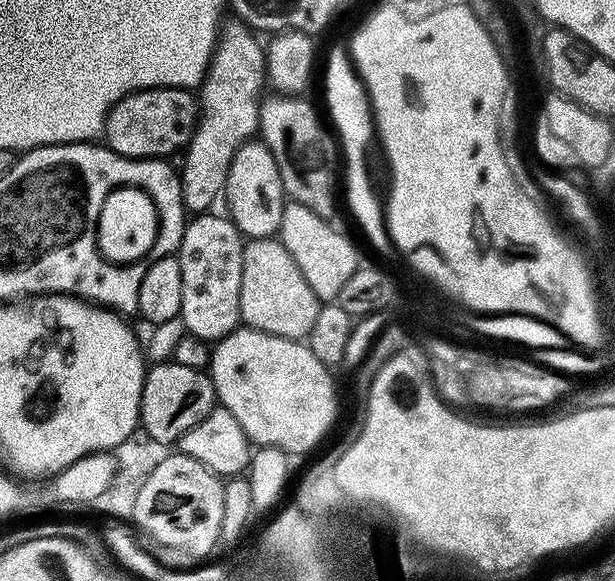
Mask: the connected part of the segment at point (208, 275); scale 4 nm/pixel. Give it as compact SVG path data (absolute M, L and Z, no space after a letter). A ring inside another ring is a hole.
M200 213L189 218L178 248L182 265L182 305L179 317L184 322L185 332L203 341L222 340L242 323L240 290L245 240L232 224L231 218L212 214Z

